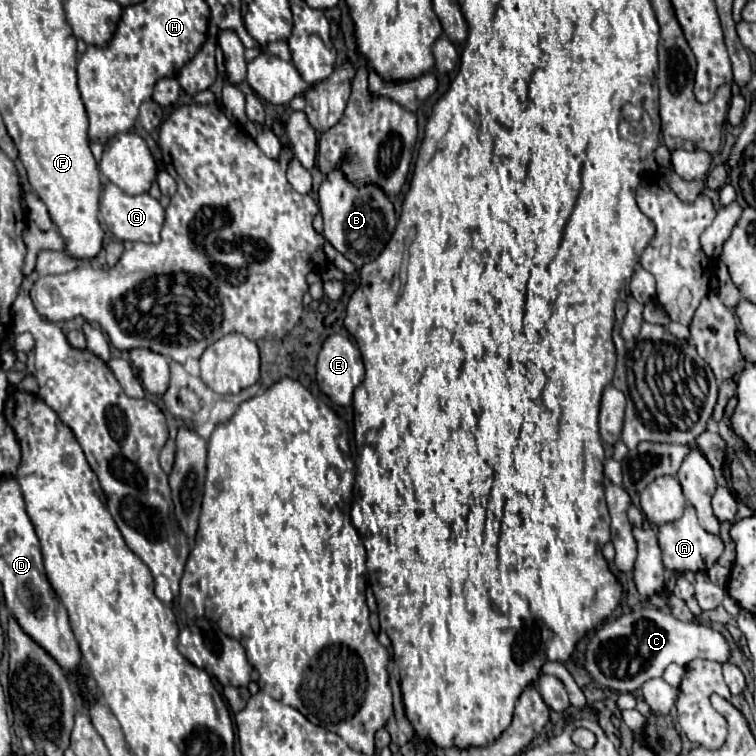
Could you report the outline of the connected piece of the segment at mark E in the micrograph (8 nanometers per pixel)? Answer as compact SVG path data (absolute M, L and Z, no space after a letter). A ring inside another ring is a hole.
M332 334L322 344L316 364L316 380L320 390L338 406L348 406L356 386L364 380L364 364L360 350L340 334Z

